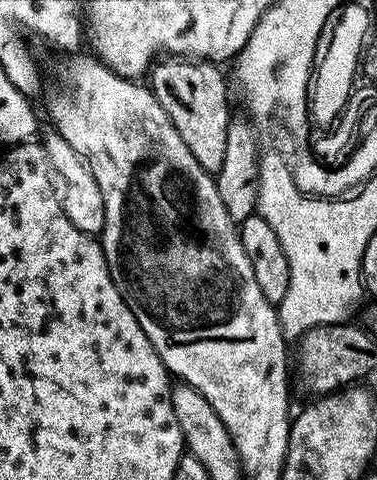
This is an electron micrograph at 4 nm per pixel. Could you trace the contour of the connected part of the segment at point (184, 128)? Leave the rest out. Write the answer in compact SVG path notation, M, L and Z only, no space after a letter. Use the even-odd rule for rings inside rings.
M167 59L163 62L165 62L164 65L156 64L150 70L149 88L161 103L163 110L169 115L173 127L177 127L181 139L185 139L185 145L189 147L189 151L193 151L193 157L197 159L197 163L201 163L201 167L205 167L208 173L218 174L221 163L225 163L227 126L233 120L233 114L227 110L227 81L223 78L222 71L219 70L222 68L208 60Z

